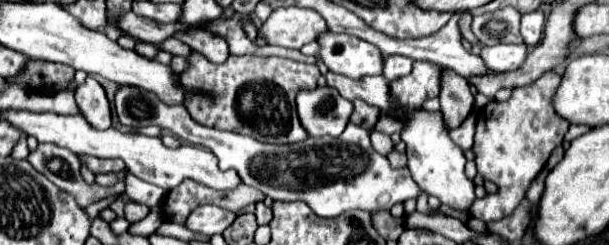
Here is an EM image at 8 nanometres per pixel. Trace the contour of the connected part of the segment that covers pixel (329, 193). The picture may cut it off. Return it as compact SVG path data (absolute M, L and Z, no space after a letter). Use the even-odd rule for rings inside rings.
M119 88L115 94L115 112L121 124L129 128L161 126L173 136L211 150L219 158L219 168L233 168L239 178L273 200L301 200L311 206L317 216L337 218L347 210L391 210L395 204L417 198L419 186L407 168L391 168L385 156L373 150L369 132L353 122L347 124L339 138L307 138L297 144L263 144L251 136L199 126L185 106L167 106L147 90ZM315 160L319 160L315 164Z

